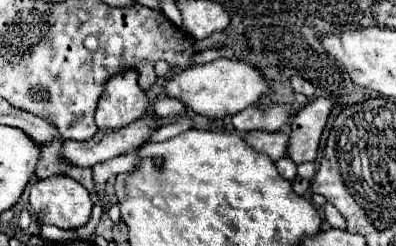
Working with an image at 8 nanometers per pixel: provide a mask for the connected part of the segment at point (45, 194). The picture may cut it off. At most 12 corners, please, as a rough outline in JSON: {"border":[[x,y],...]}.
{"border":[[67,175],[37,179],[29,203],[41,223],[77,229],[93,209]]}

